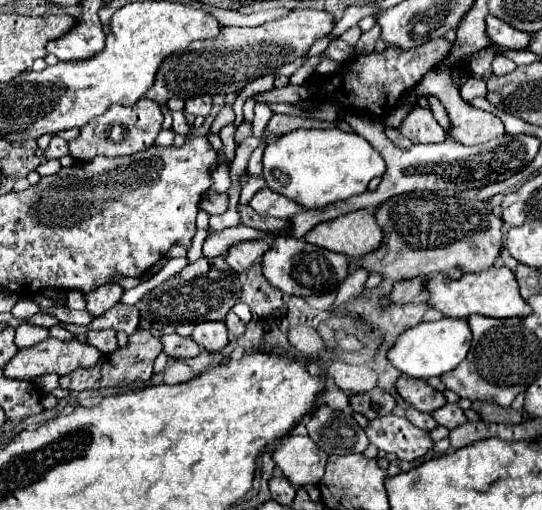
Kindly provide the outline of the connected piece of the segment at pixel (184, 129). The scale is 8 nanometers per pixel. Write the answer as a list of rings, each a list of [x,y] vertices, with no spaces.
[[[174,111],[174,113],[172,113],[172,117],[174,117],[174,123],[172,123],[174,133],[178,133],[178,135],[182,135],[182,137],[190,137],[190,135],[192,135],[192,131],[194,131],[194,125],[186,121],[184,113]]]

